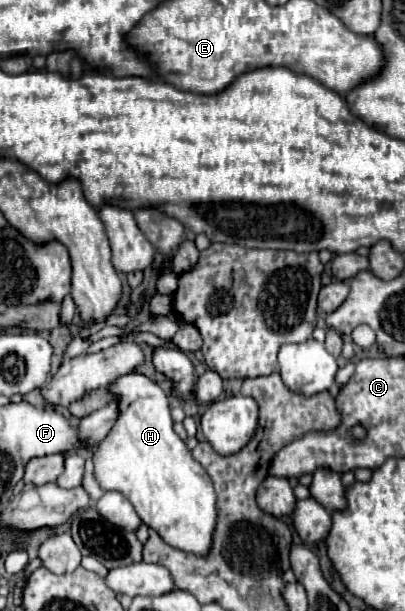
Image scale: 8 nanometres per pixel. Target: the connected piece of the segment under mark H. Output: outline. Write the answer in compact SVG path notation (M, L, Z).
M127 374L111 384L111 392L117 394L121 416L117 426L105 436L101 446L93 452L95 476L103 490L117 490L125 494L135 506L139 518L153 528L169 546L195 556L207 556L211 550L215 526L217 526L217 494L207 470L191 456L185 442L173 432L173 420L169 416L169 404L165 392L143 374Z

